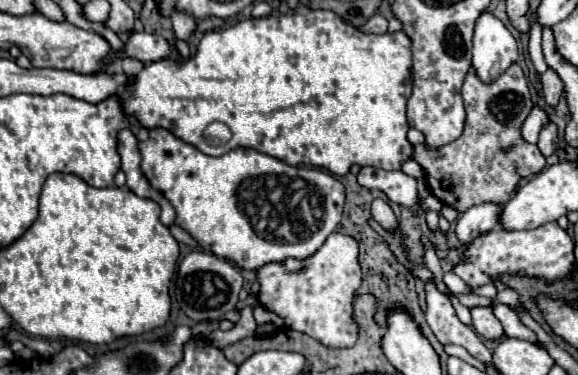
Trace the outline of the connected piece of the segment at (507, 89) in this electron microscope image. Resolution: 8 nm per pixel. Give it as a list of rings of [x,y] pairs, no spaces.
[[[517,63],[493,83],[479,81],[477,73],[471,71],[463,83],[463,103],[467,117],[459,139],[441,149],[427,149],[425,145],[413,149],[413,159],[425,169],[431,193],[461,213],[485,201],[503,205],[521,177],[535,175],[545,167],[545,157],[537,145],[521,139],[521,125],[531,113],[533,103],[523,69]]]

